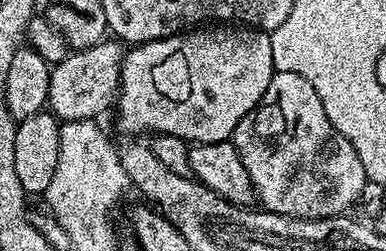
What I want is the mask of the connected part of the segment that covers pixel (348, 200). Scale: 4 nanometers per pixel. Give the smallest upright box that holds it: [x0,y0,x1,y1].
[230,70,369,218]

